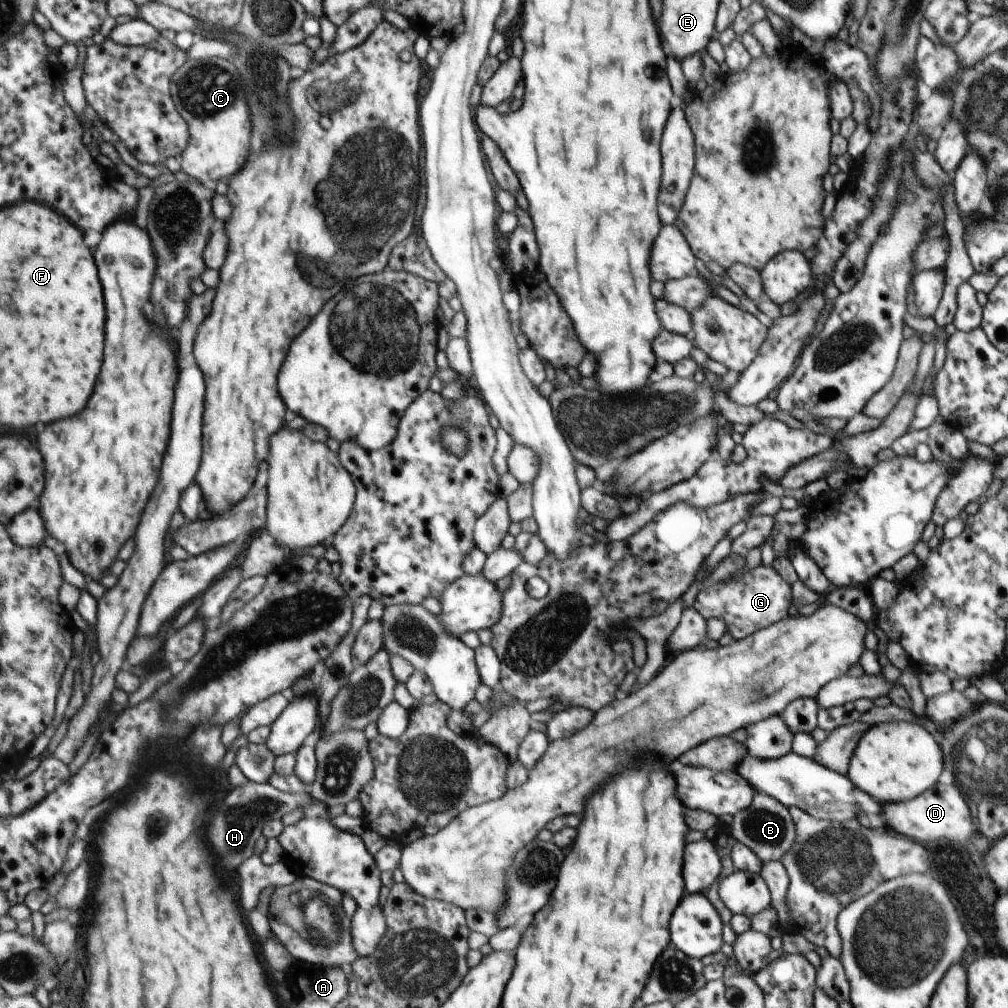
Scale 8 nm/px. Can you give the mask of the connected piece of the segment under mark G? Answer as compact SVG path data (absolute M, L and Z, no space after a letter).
M757 565L744 572L738 579L728 577L711 586L702 585L692 607L705 619L720 618L733 640L739 640L759 629L785 620L789 610L789 586L772 566Z

